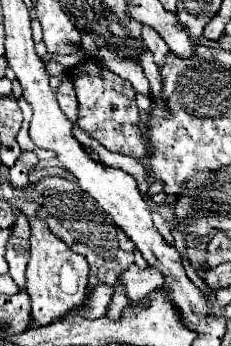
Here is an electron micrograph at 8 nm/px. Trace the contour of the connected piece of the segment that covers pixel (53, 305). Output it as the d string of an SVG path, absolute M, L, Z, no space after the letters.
M30 220L32 238L30 238L30 262L26 270L26 292L32 304L32 328L54 322L58 316L64 316L70 308L84 302L86 296L86 258L68 258L64 256L64 242L56 238L42 220Z

